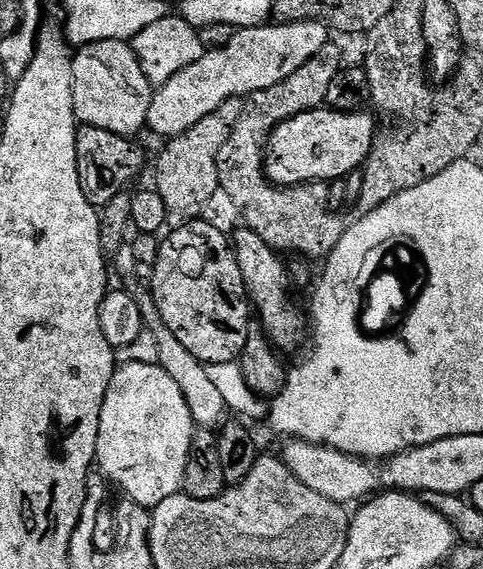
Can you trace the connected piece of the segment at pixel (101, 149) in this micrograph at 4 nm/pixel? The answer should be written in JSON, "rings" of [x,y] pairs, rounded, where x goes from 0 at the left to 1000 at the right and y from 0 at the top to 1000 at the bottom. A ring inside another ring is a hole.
{"rings":[[[172,221],[159,230],[159,292],[168,334],[176,334],[176,348],[199,369],[211,369],[234,348],[265,336],[271,322],[296,302],[296,267],[280,255],[277,244],[244,239],[226,228],[201,228],[201,221]]]}

